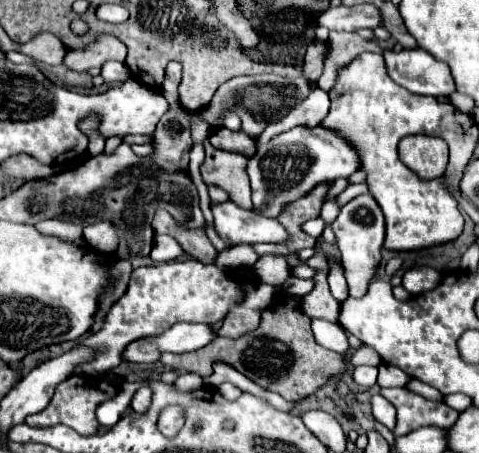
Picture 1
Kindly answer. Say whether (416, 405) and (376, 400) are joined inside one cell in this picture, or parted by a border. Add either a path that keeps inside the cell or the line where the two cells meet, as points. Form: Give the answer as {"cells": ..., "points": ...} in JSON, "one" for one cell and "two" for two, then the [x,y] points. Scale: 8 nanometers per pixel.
{"cells":"two","points":[[378,392],[383,397],[385,397],[387,401],[390,401],[395,406],[396,424],[394,424],[394,429],[392,430]]}

